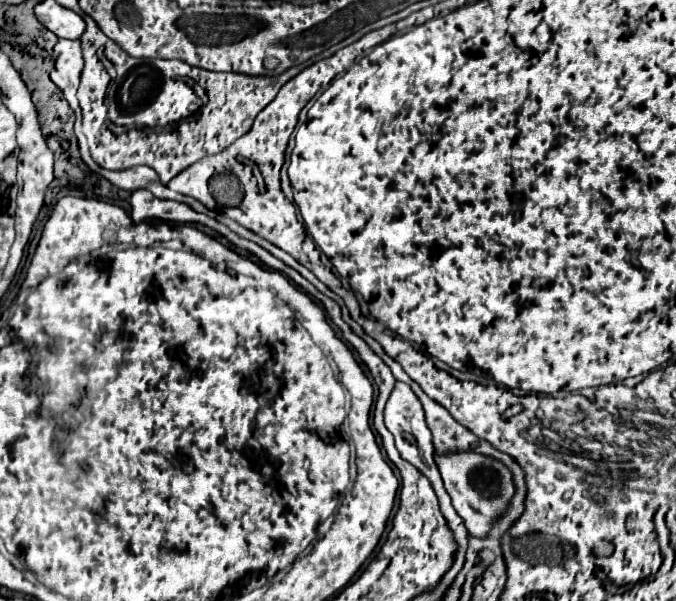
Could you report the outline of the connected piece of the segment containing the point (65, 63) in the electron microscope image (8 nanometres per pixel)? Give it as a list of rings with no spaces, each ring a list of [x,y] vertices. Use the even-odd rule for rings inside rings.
[[[60,40],[56,42],[52,50],[54,68],[50,70],[50,80],[64,92],[64,98],[72,108],[78,108],[76,102],[76,88],[80,82],[80,70],[82,70],[82,50],[78,40]]]

